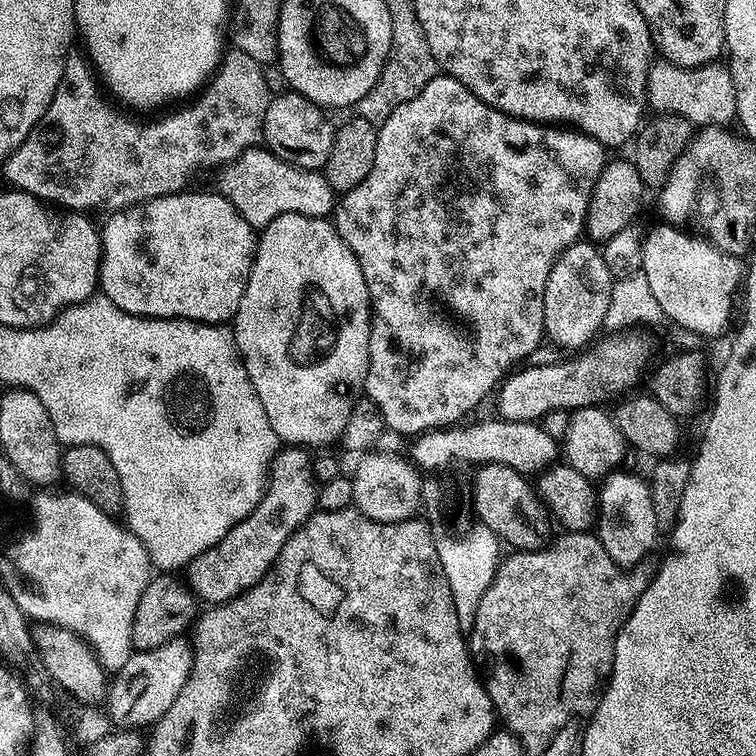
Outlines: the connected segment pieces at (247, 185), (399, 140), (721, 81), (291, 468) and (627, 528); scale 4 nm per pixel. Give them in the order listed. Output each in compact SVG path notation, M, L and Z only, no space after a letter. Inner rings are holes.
M264 146L246 149L239 158L223 165L219 172L215 191L227 198L234 210L257 230L263 230L282 214L297 212L310 218L324 218L334 208L334 193L323 171L307 172L305 168L295 168L290 162L282 162L282 158Z
M437 74L422 91L410 98L410 102L402 102L402 106L398 106L398 110L394 110L390 118L379 125L376 137L378 146L374 150L374 166L370 174L354 186L354 190L339 197L334 208L334 227L342 242L350 246L354 258L358 258L362 278L366 278L372 329L363 391L368 391L365 392L367 399L379 408L385 429L392 431L393 428L407 438L415 438L422 432L439 430L463 421L463 416L474 411L491 392L493 395L510 369L524 362L519 360L526 359L539 346L540 339L545 339L546 278L550 278L552 263L557 256L577 243L585 231L592 191L606 163L606 149L582 132L564 126L541 126L530 120L520 120L517 116L507 116L505 112L482 102L469 88L462 86L462 82L447 74Z
M667 62L653 63L648 72L647 107L656 114L686 118L693 126L727 125L737 119L732 73L720 62L702 65L700 68L679 68Z
M300 446L281 447L272 462L268 486L259 506L231 528L215 548L198 554L186 565L186 583L197 601L208 606L224 604L253 588L272 569L282 546L286 546L296 529L317 511L318 484L312 481L312 460L307 455L311 456Z
M623 472L609 475L599 485L600 515L598 517L598 535L602 546L621 566L633 566L645 559L644 548L652 548L656 544L656 519L652 505L652 490L636 476L626 476ZM605 483L605 484L604 484ZM604 484L604 485L603 485Z

